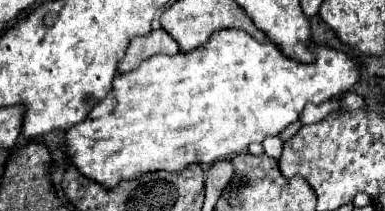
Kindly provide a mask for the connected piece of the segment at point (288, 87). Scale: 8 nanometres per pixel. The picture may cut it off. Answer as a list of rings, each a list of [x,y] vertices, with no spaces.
[[[221,29],[221,31],[213,31],[209,41],[189,53],[177,53],[177,55],[155,55],[155,57],[149,57],[145,61],[141,61],[141,65],[131,71],[131,73],[119,73],[115,79],[113,79],[113,89],[109,91],[109,95],[99,101],[87,115],[85,121],[73,125],[71,129],[65,131],[65,145],[67,145],[67,157],[71,161],[71,165],[81,173],[85,175],[87,179],[103,185],[105,189],[113,189],[117,187],[121,181],[131,181],[131,179],[137,179],[141,177],[143,173],[153,173],[153,171],[181,171],[185,169],[187,165],[191,163],[215,163],[215,161],[221,161],[221,159],[229,159],[229,157],[235,157],[239,153],[245,153],[247,147],[251,143],[261,143],[265,137],[271,137],[271,135],[279,135],[289,123],[297,121],[299,119],[299,113],[303,111],[303,107],[307,103],[323,103],[335,95],[341,95],[341,93],[347,93],[357,81],[359,81],[359,63],[355,59],[351,59],[347,53],[343,51],[335,51],[335,49],[329,49],[329,47],[313,47],[315,51],[315,63],[299,63],[295,59],[289,59],[281,53],[279,47],[275,47],[271,41],[255,41],[249,33],[245,31],[237,31],[237,29]]]

